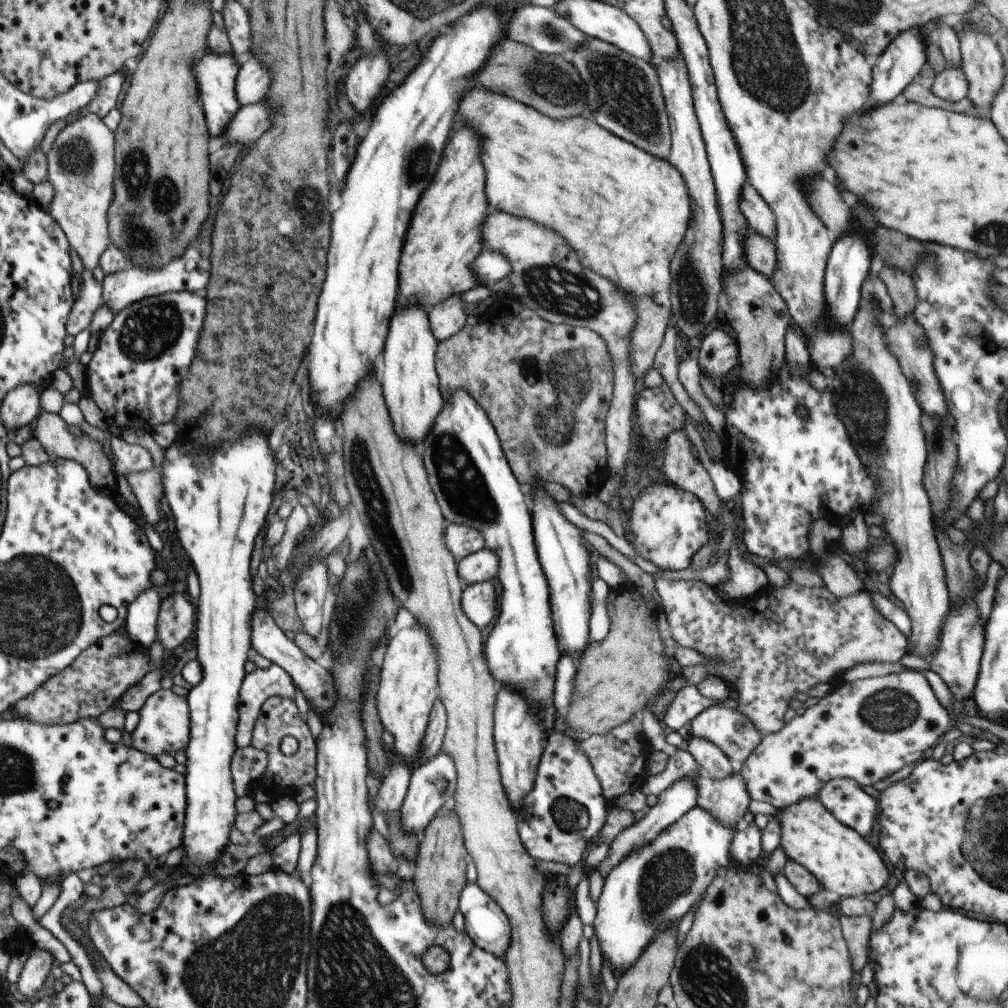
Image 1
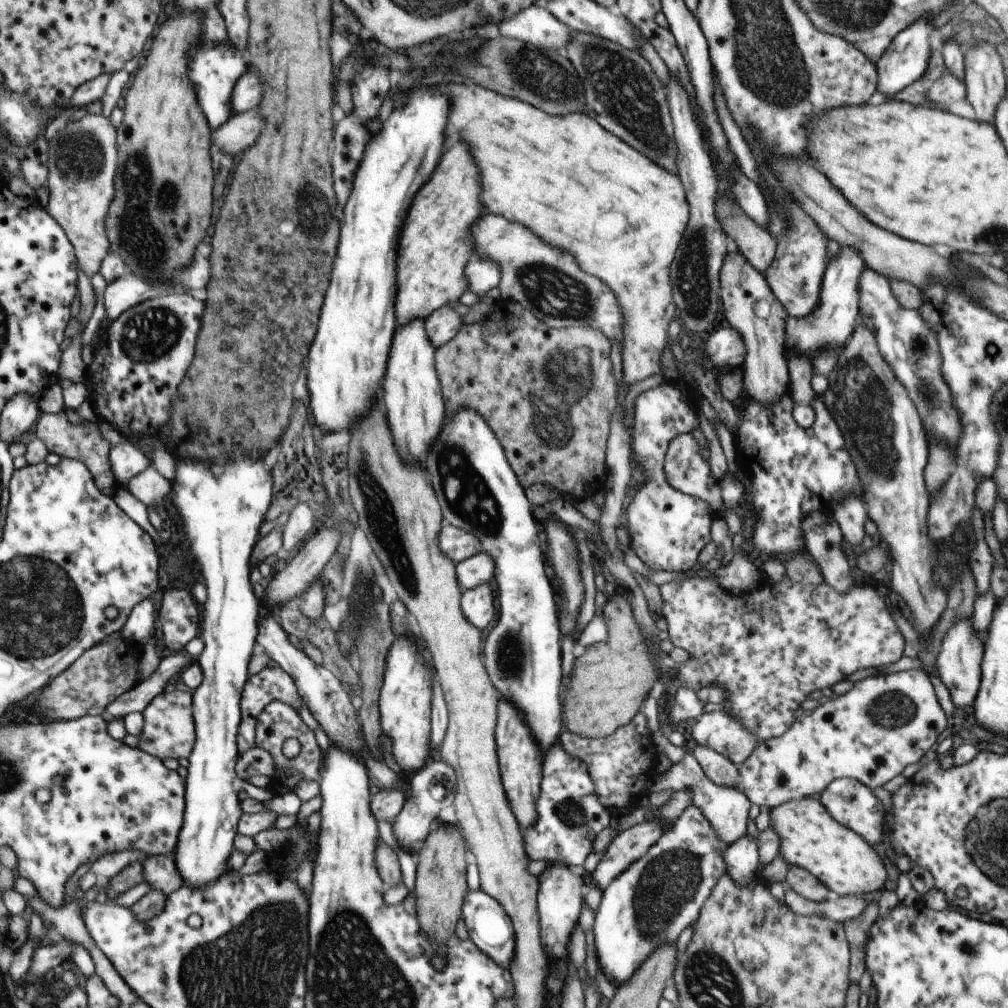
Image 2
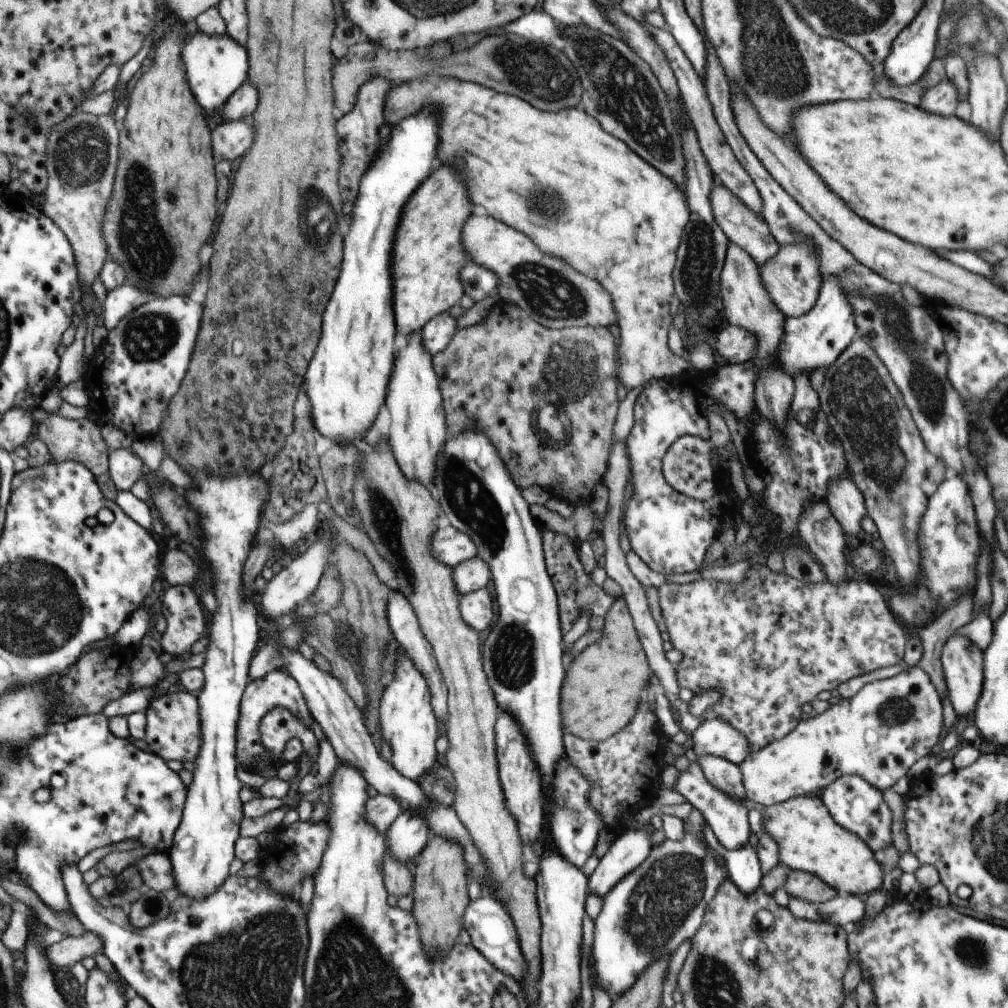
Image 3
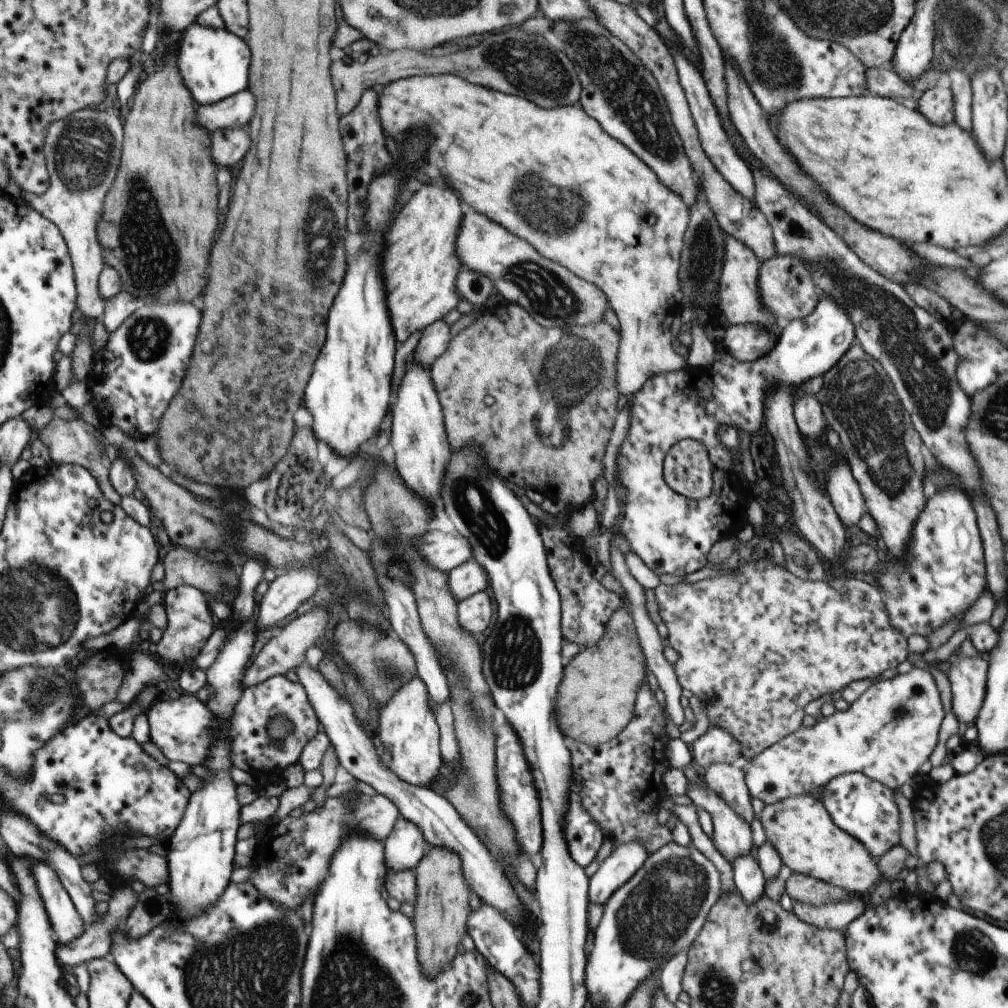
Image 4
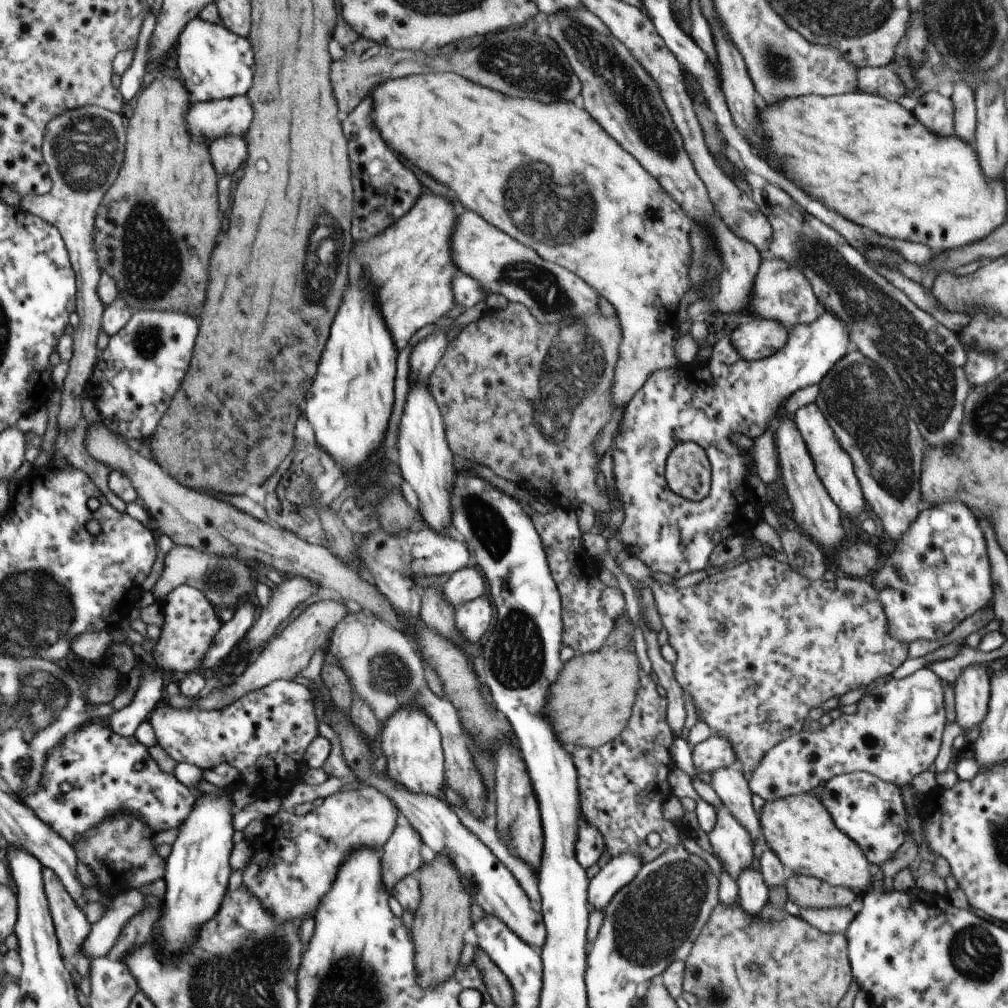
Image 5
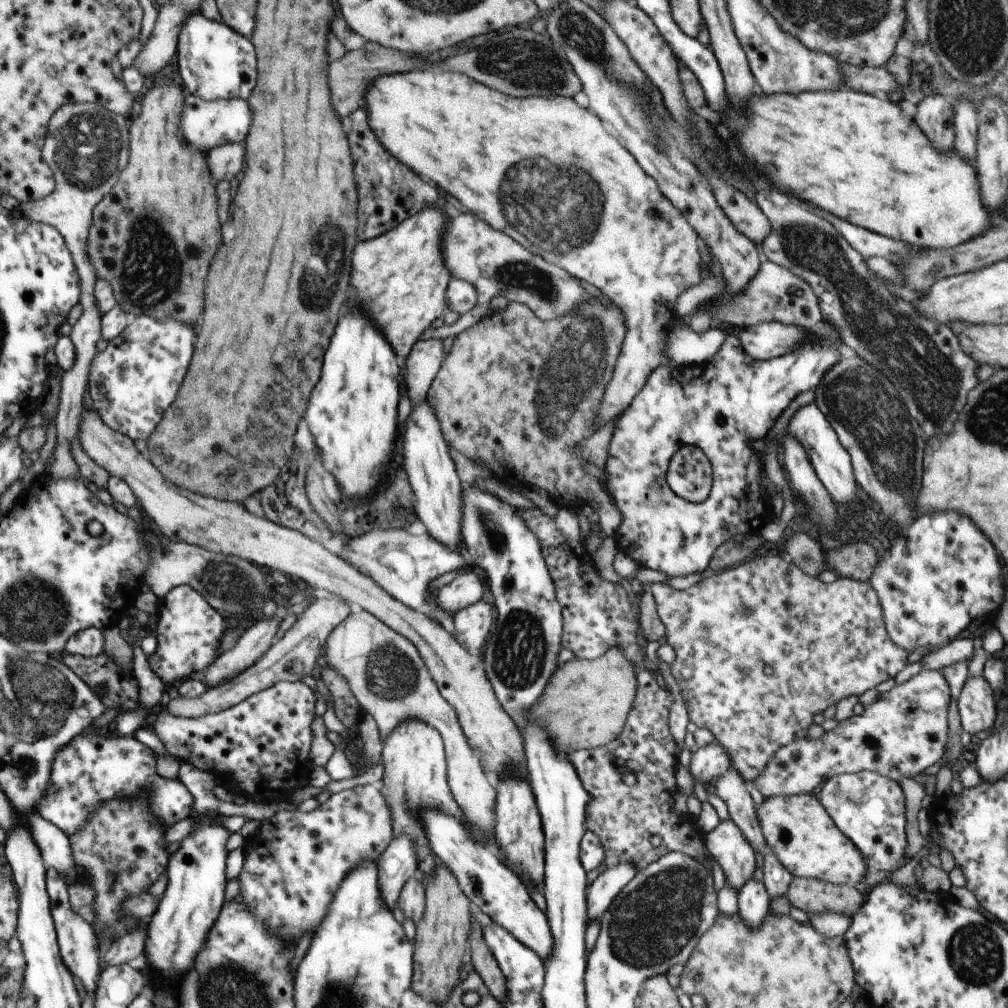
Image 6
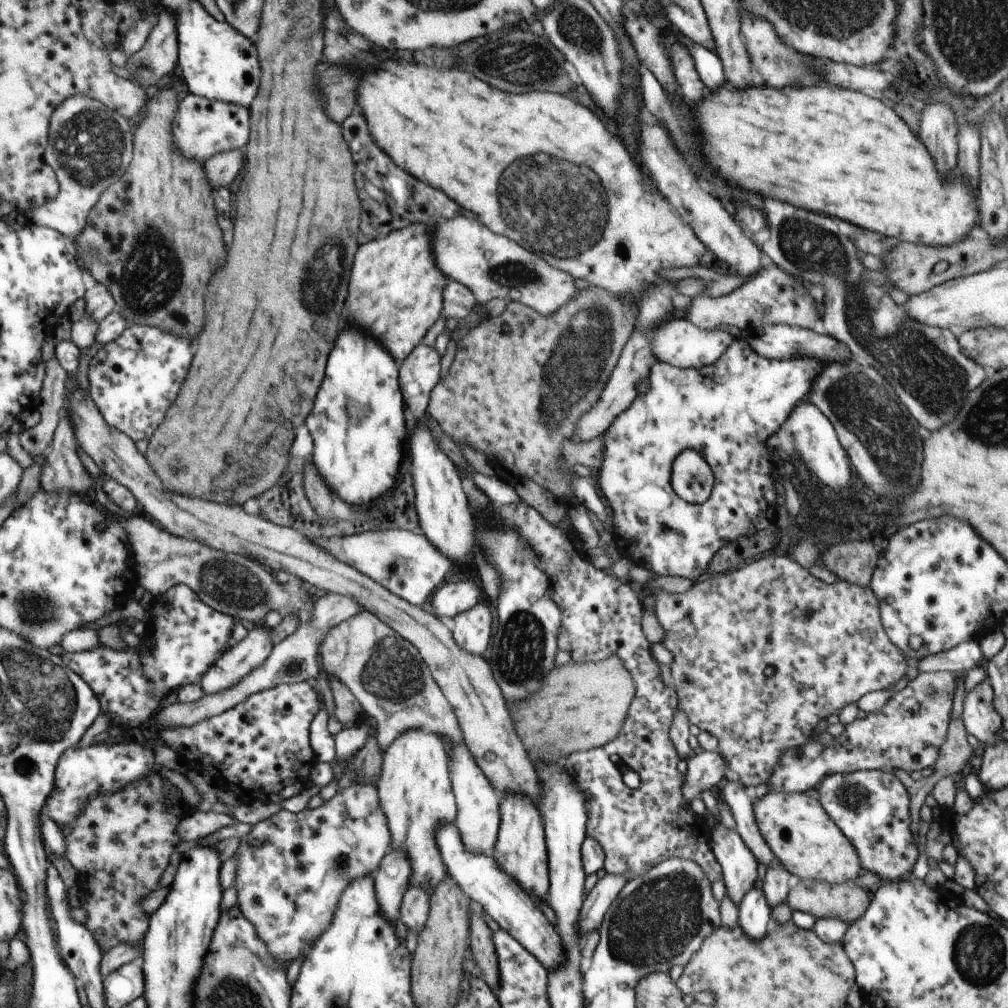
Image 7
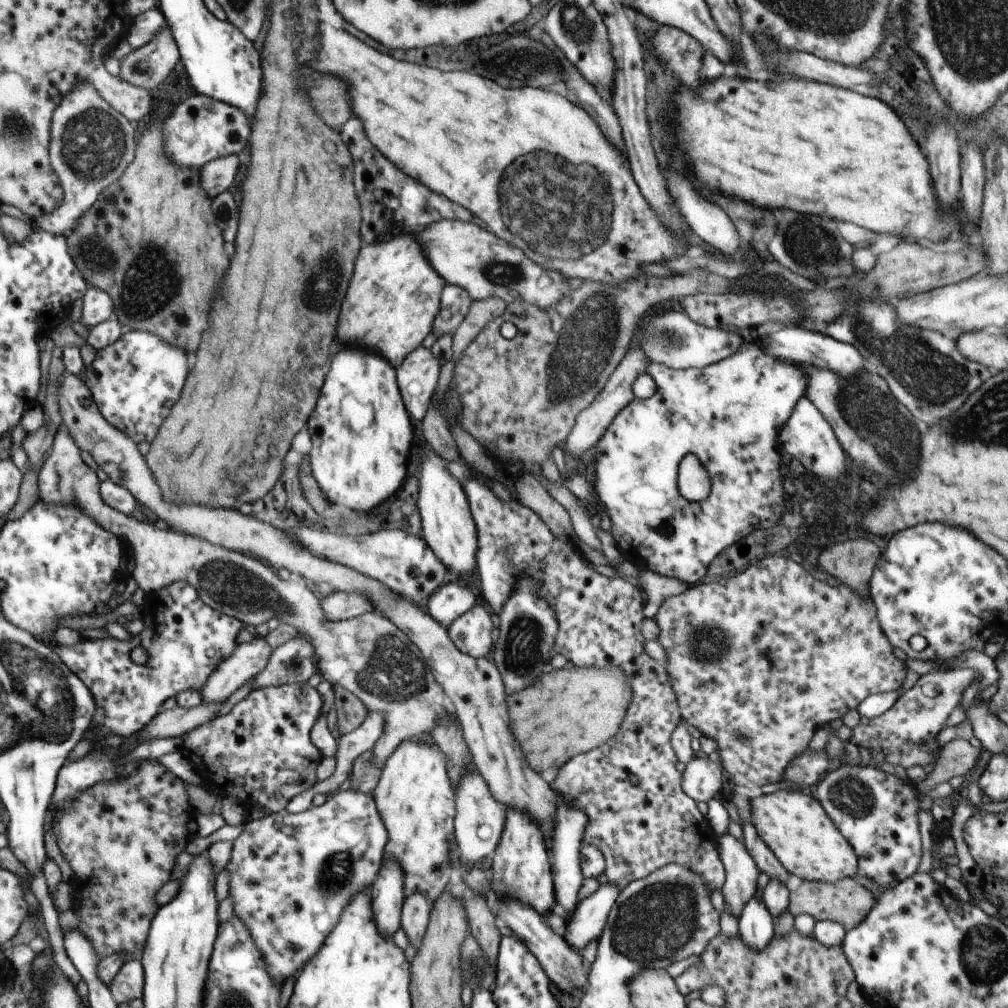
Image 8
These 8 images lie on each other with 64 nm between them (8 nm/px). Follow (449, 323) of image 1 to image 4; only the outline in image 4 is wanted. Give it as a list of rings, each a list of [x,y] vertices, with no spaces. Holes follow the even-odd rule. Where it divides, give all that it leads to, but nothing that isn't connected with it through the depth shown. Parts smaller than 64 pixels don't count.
[[[440,319],[423,328],[418,345],[411,354],[413,361],[422,364],[424,368],[430,368],[440,355],[446,352],[450,344],[453,337],[450,327],[443,319]]]

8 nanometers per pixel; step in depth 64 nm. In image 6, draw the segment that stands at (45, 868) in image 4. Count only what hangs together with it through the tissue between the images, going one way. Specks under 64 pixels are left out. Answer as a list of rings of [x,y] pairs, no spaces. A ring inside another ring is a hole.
[[[50,867],[47,875],[47,894],[51,900],[52,916],[54,916],[55,929],[58,932],[59,949],[62,952],[63,960],[66,962],[68,969],[75,974],[76,978],[80,978],[84,989],[93,998],[101,972],[102,953],[100,952],[100,944],[93,926],[88,924],[78,914],[77,910],[72,909],[68,889],[67,882],[54,868]]]

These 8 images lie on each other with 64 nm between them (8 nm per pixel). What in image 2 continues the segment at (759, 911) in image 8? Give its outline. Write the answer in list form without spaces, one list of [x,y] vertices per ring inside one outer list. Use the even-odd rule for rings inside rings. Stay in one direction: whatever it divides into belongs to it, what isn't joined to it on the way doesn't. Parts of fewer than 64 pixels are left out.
[[[747,834],[738,838],[738,841],[728,844],[722,857],[727,865],[726,872],[734,882],[746,885],[760,877],[762,868],[757,840]]]

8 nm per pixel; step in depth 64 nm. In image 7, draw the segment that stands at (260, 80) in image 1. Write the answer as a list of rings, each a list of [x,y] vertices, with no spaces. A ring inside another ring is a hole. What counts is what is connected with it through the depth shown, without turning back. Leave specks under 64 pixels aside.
[[[190,93],[180,102],[178,118],[172,124],[172,136],[175,136],[176,148],[182,156],[190,156],[190,160],[206,162],[220,152],[228,152],[232,148],[242,148],[248,142],[250,130],[250,112],[248,108],[224,101],[208,100],[203,96]]]

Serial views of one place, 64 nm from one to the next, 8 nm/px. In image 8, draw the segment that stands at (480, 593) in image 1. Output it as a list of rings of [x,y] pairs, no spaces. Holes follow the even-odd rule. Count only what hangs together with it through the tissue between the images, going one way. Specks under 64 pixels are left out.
[[[474,606],[450,624],[448,636],[452,644],[468,656],[484,658],[491,654],[492,620],[490,612],[482,606]]]

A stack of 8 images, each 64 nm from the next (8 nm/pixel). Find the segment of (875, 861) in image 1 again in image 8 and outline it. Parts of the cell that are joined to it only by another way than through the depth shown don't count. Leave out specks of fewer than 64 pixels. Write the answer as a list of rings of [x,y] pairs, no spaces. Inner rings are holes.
[[[779,789],[749,801],[752,826],[789,874],[807,881],[835,883],[860,872],[854,849],[809,791]]]

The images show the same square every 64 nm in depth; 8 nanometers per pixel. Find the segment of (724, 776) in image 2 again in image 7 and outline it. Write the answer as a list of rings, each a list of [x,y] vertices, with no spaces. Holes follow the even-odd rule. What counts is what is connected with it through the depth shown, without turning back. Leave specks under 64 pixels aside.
[[[728,774],[726,783],[720,785],[716,792],[719,798],[730,807],[737,831],[744,844],[748,846],[748,850],[754,854],[754,858],[767,868],[778,862],[758,830],[753,807],[754,800],[746,794],[745,786],[740,784],[739,779]]]

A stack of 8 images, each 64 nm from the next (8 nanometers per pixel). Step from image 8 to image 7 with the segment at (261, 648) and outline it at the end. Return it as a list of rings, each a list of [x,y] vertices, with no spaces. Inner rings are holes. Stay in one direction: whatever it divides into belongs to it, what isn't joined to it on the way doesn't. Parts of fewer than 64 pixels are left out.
[[[264,625],[248,631],[246,638],[224,652],[203,676],[200,685],[206,696],[220,694],[240,684],[240,680],[265,662],[274,644],[270,640],[270,628]]]

